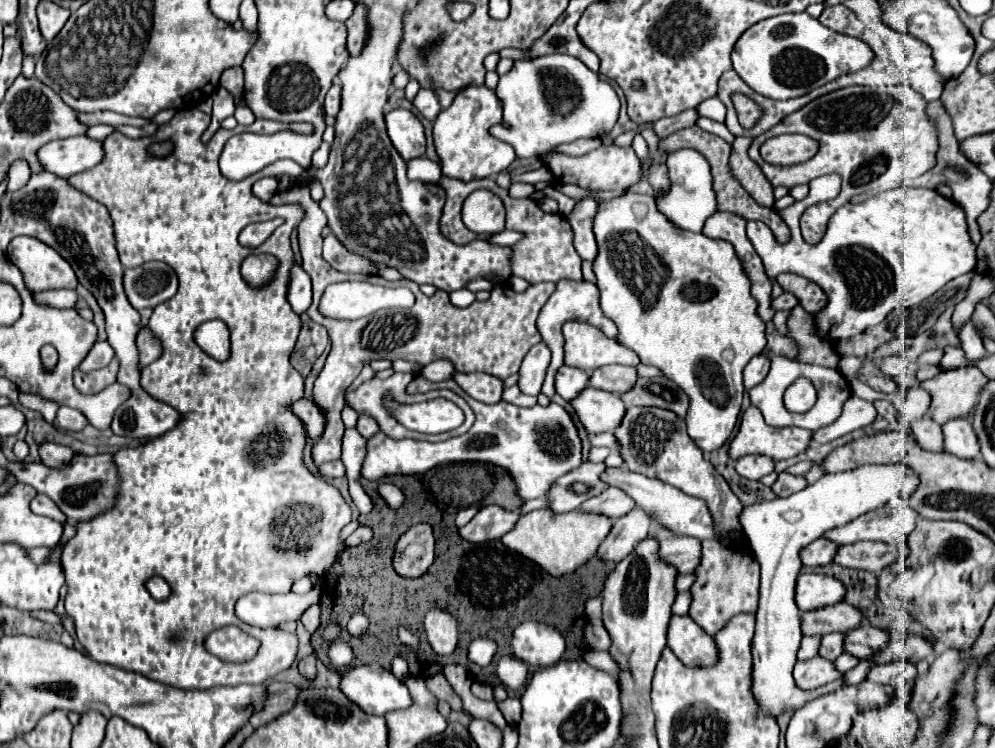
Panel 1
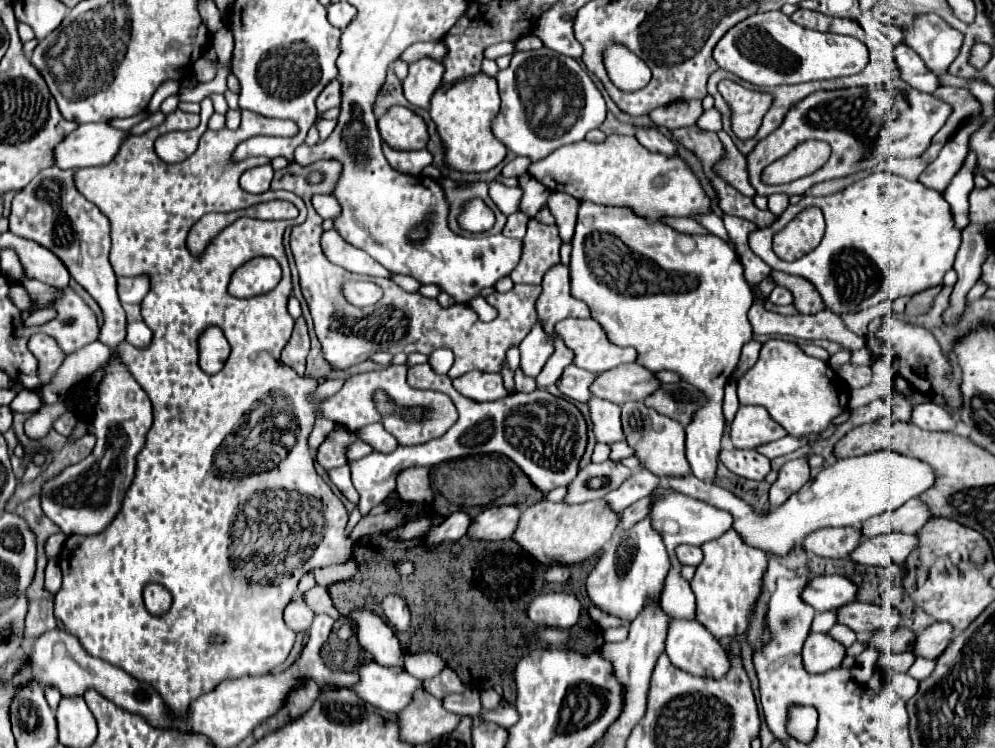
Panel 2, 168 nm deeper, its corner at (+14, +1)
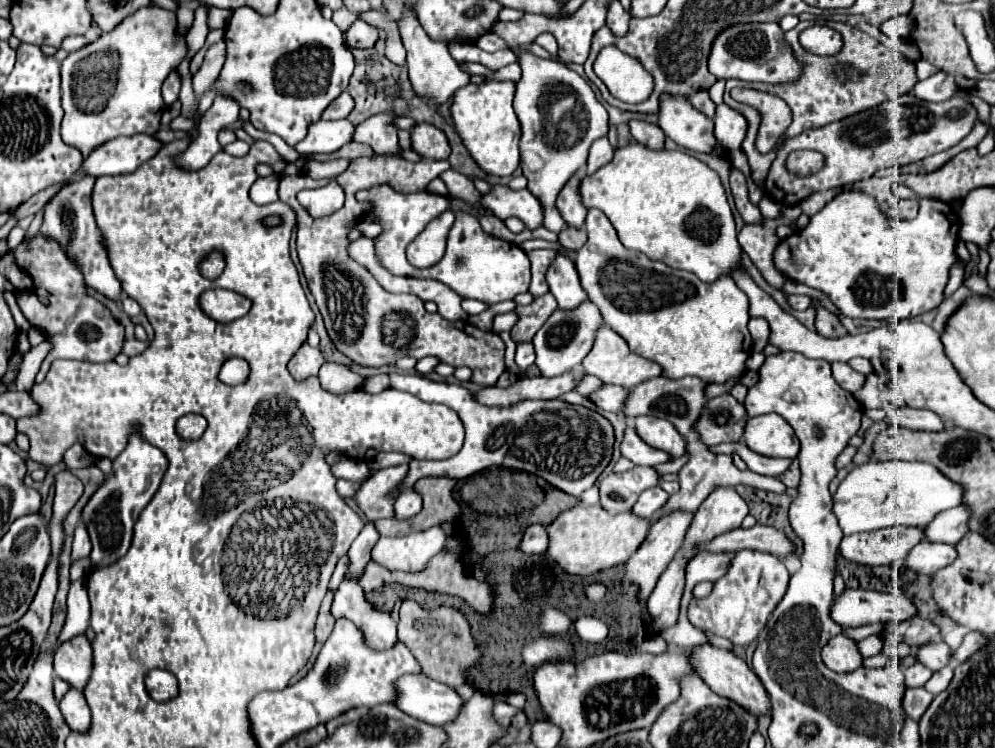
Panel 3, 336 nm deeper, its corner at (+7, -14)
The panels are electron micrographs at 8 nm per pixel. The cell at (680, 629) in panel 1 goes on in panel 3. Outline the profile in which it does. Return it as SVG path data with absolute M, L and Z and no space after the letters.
M701 645L695 647L691 653L691 663L697 671L697 675L721 697L727 697L731 701L735 701L737 705L741 705L743 709L747 709L751 715L761 717L761 715L769 715L771 713L771 703L769 703L769 695L763 687L763 683L759 681L759 677L749 669L749 665L739 659L737 655L733 655L731 651L725 649L717 649L713 645Z

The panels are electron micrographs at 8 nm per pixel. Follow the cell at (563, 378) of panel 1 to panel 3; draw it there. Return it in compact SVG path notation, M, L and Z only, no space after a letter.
M605 385L601 391L593 393L591 399L601 411L621 411L625 407L627 391L617 385Z

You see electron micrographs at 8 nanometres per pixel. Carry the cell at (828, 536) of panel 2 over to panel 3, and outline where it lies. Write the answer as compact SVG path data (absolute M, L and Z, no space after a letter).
M887 527L871 533L843 537L839 551L845 559L861 565L893 565L925 537L923 527Z

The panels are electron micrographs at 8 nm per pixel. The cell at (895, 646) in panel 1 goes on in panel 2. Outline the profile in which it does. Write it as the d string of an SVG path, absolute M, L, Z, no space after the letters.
M936 622L930 628L926 628L926 630L916 634L914 644L912 644L912 652L916 656L936 658L936 656L942 654L942 650L946 648L946 644L950 640L952 640L952 626Z

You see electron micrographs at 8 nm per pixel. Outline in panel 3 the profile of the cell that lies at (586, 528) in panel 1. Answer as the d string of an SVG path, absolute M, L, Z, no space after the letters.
M577 505L561 513L551 525L547 525L547 533L551 539L547 555L571 575L593 575L597 571L623 565L645 541L649 525L649 519L641 519L631 511L613 515L599 505Z

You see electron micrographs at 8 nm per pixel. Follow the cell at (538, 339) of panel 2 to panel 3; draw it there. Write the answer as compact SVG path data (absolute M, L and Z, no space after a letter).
M585 299L585 303L581 303L581 307L575 307L573 311L557 309L533 337L533 345L537 351L535 363L541 369L543 377L555 377L565 371L577 369L585 355L591 351L595 333L601 325L603 325L601 311L597 311L595 303L591 303L589 299Z

